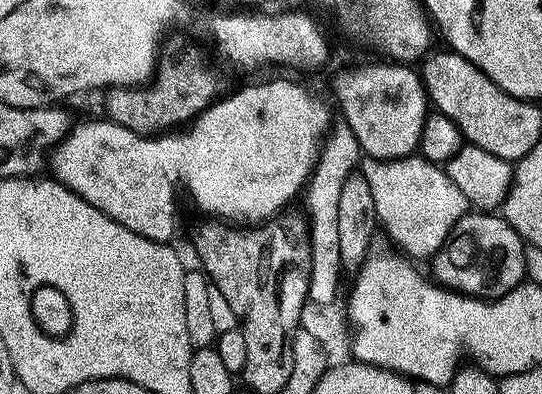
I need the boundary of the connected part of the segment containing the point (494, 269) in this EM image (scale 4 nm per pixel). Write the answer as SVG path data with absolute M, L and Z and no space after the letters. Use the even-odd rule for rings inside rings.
M468 214L449 236L445 247L433 257L431 267L440 287L490 302L526 283L526 243L505 219L497 214Z

